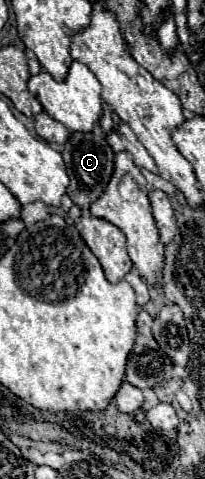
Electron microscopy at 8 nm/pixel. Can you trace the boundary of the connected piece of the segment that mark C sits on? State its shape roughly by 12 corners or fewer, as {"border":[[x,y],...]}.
{"border":[[73,132],[63,146],[71,200],[89,210],[113,174],[103,134]]}

